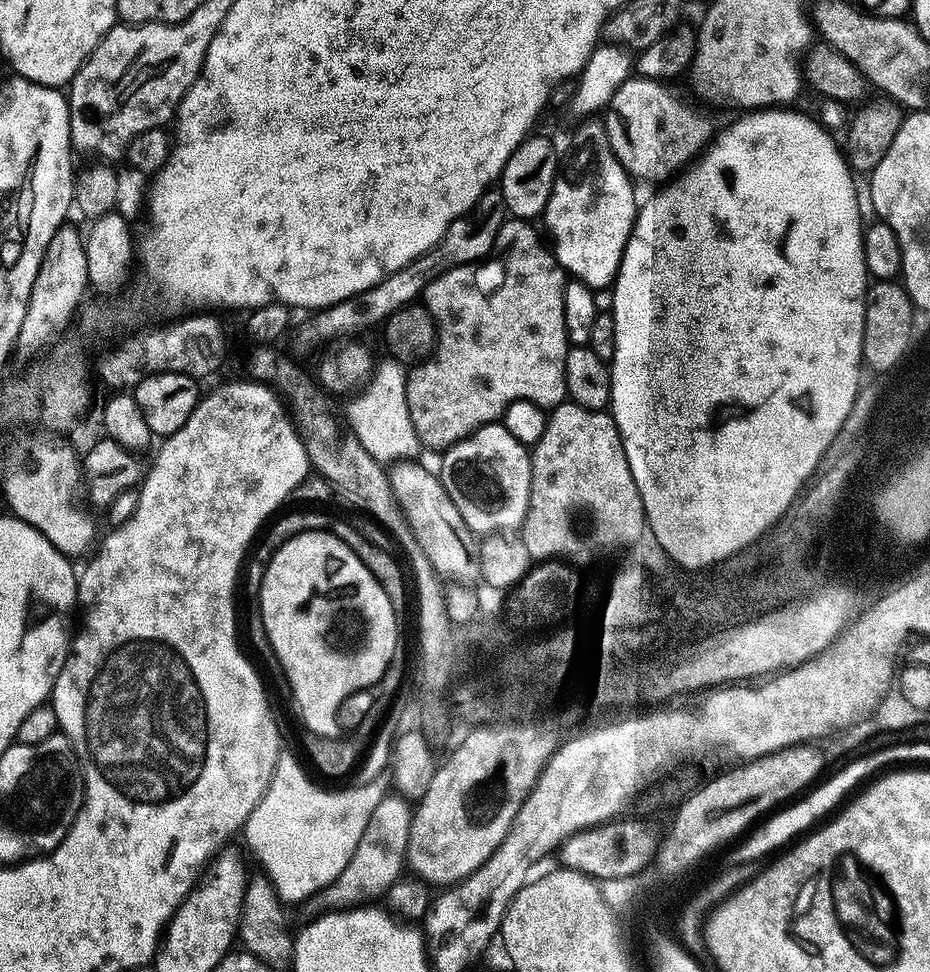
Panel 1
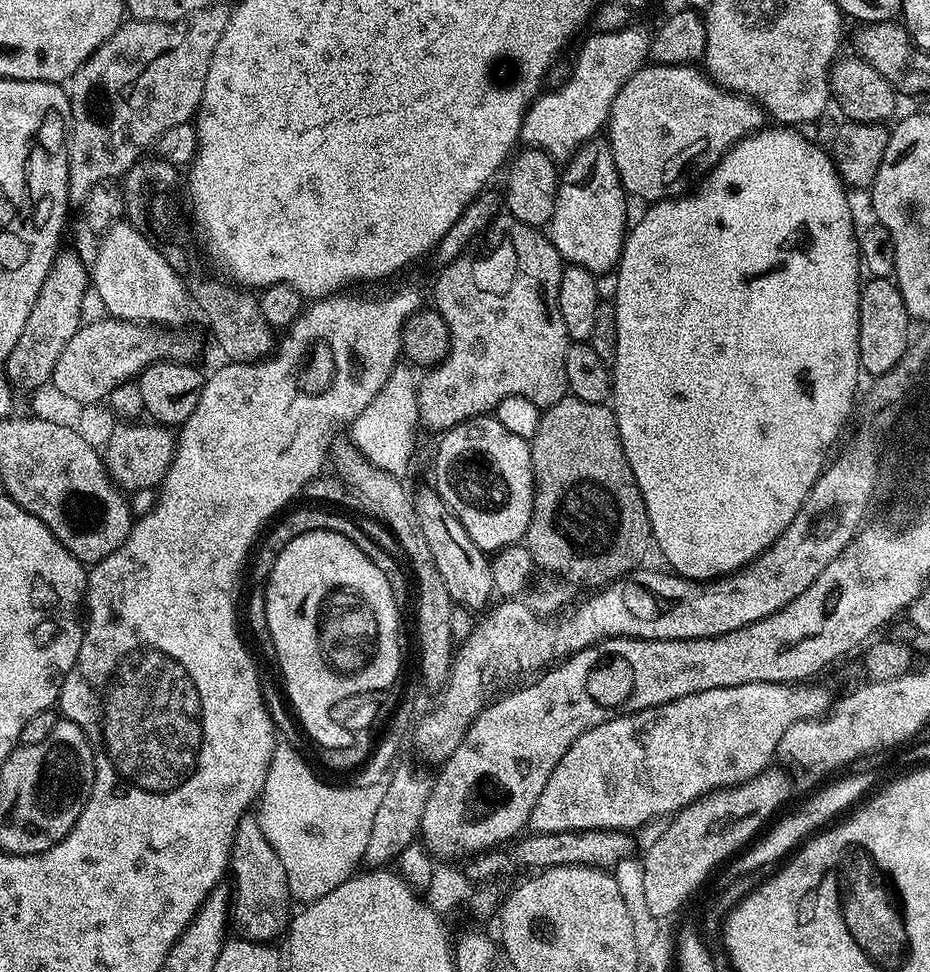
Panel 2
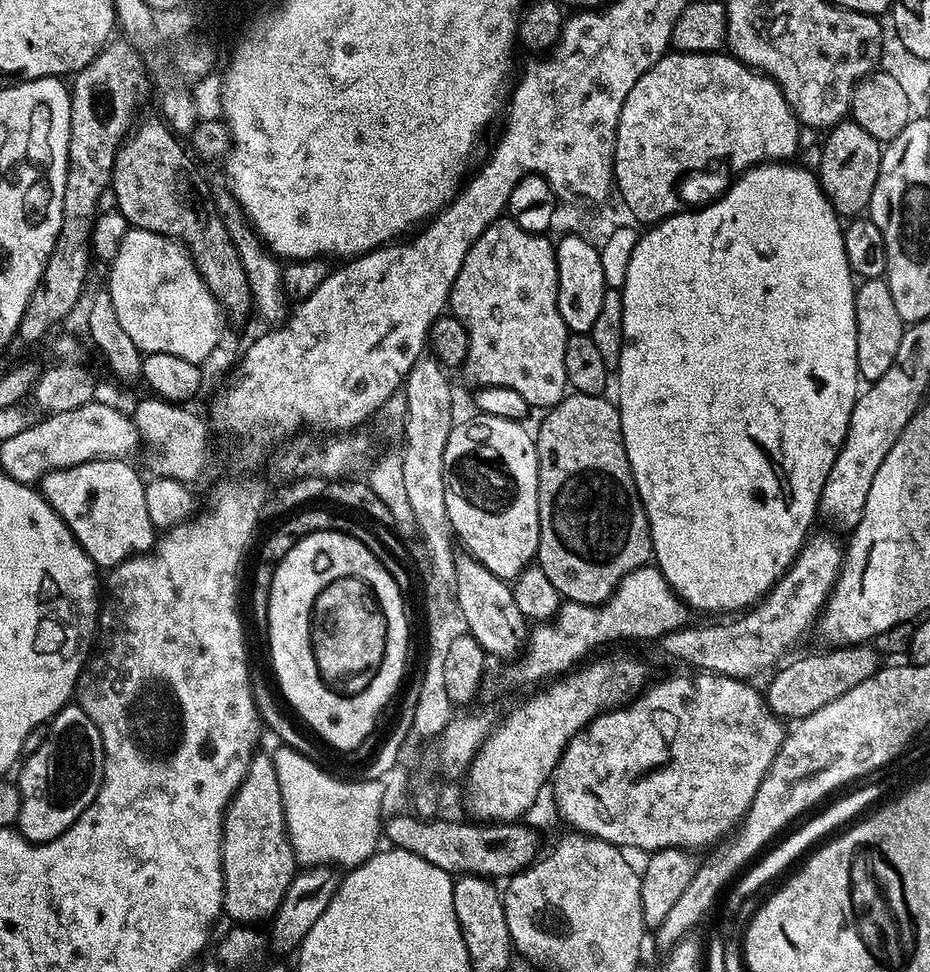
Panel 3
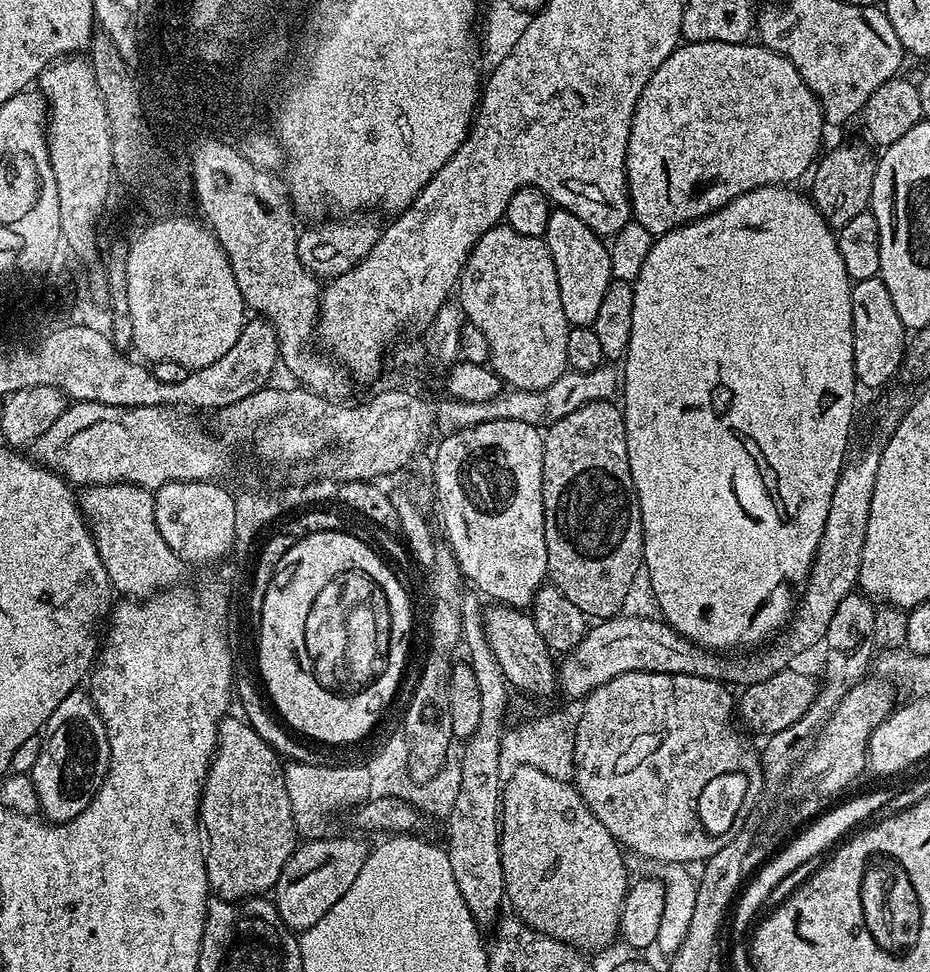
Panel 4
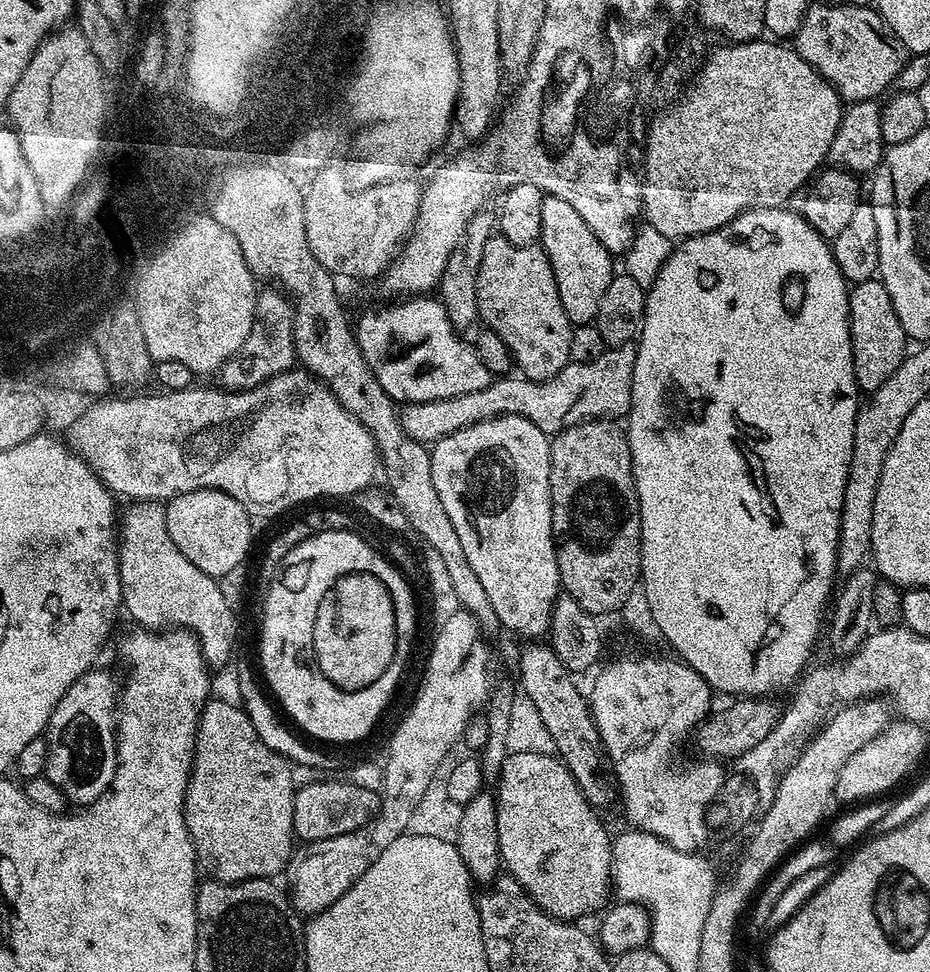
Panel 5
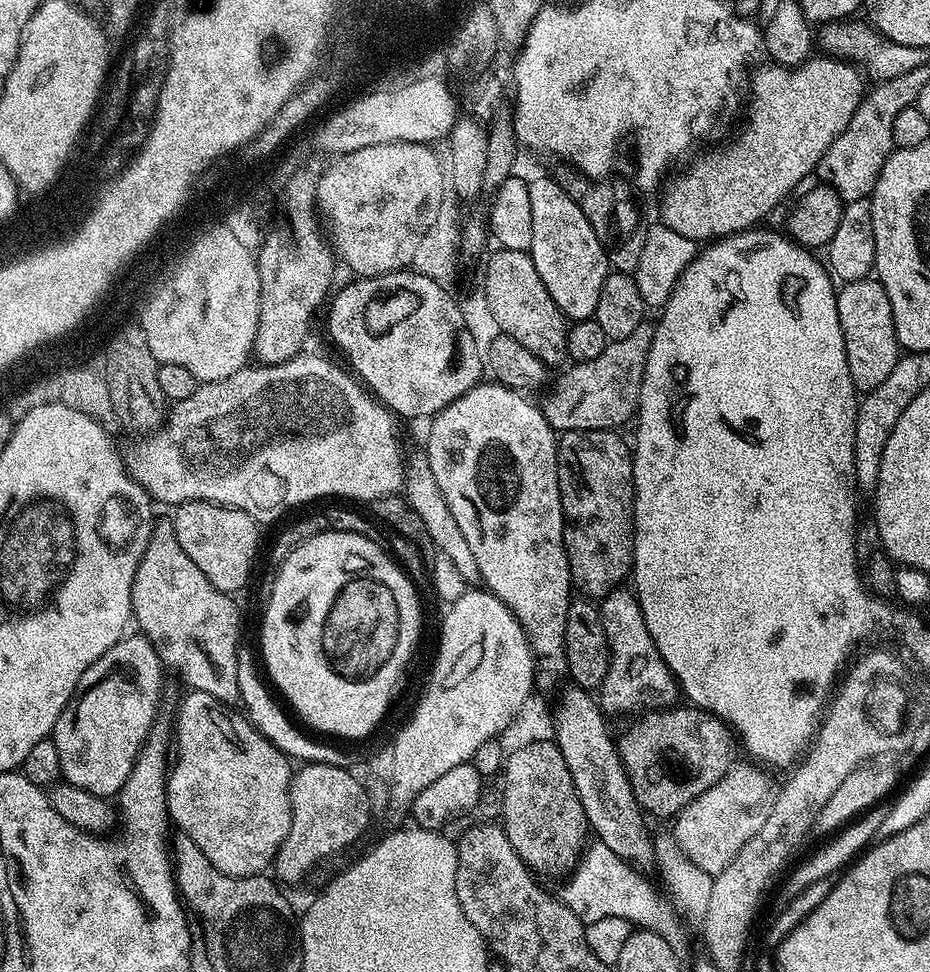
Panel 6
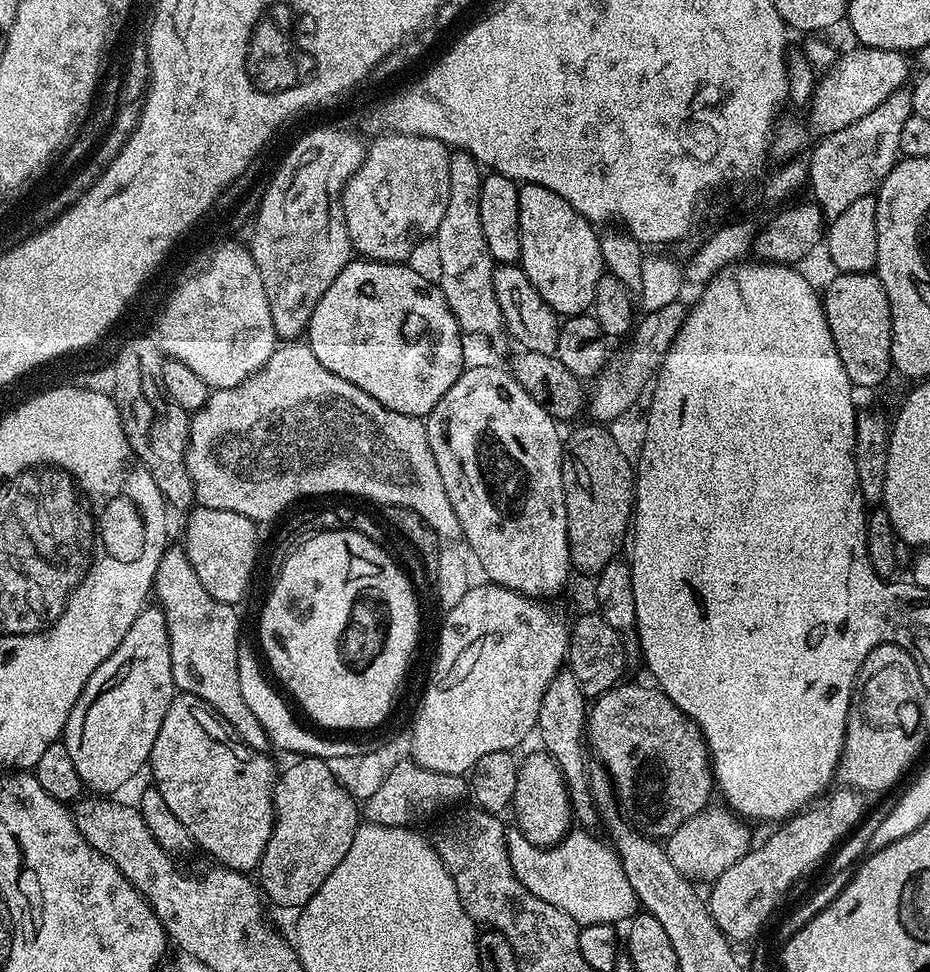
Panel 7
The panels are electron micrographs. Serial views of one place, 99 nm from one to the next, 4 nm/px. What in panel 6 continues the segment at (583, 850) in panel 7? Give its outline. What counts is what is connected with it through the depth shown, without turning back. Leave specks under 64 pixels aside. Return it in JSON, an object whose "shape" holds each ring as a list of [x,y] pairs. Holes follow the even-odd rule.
{"shape":[[[593,839],[585,847],[579,864],[563,881],[564,889],[558,892],[558,896],[566,907],[574,910],[574,914],[584,925],[602,922],[602,918],[626,918],[639,929],[661,932],[669,938],[675,937],[675,932],[680,928],[675,910],[642,876],[645,875],[620,860],[618,854],[610,850],[610,846]]]}

